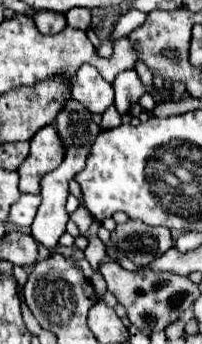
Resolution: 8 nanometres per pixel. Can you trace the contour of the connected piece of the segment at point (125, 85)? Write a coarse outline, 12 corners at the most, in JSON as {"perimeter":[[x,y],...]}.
{"perimeter":[[125,70],[113,82],[115,108],[125,114],[143,94],[145,86],[135,70]]}

